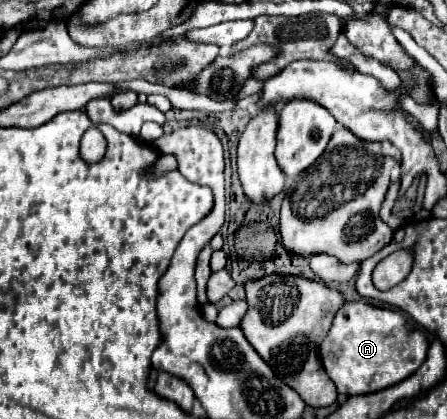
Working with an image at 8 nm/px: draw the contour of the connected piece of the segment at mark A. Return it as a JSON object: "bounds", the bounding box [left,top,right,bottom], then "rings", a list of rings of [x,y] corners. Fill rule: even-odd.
{"bounds":[319,301,429,395],"rings":[[[357,301],[345,303],[337,311],[333,327],[319,349],[321,361],[325,361],[323,367],[337,391],[343,395],[365,395],[411,377],[425,361],[429,341],[421,329],[407,323],[403,313]]]}

